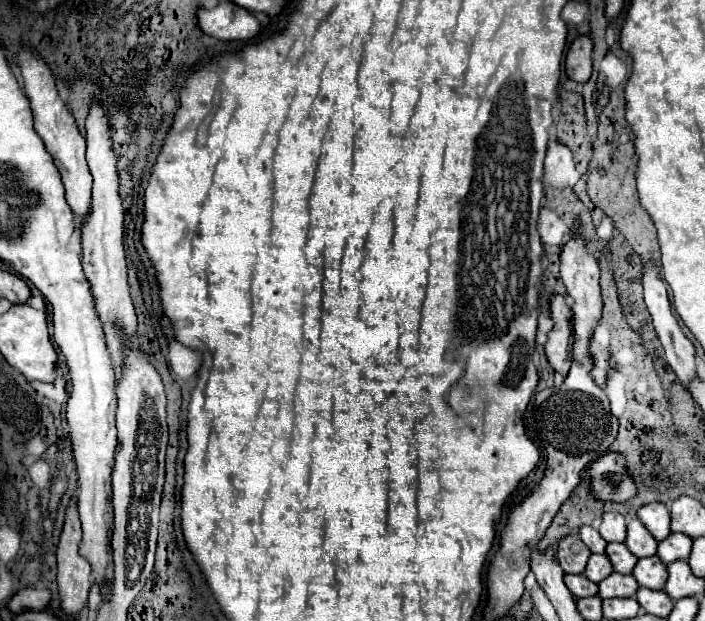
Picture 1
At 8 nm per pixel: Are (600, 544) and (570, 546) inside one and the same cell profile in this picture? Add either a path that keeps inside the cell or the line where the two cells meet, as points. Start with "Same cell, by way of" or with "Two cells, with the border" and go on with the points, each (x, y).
Two cells, with the border (578, 531), (581, 542), (584, 543), (586, 547), (588, 547), (588, 549), (591, 551), (591, 554)

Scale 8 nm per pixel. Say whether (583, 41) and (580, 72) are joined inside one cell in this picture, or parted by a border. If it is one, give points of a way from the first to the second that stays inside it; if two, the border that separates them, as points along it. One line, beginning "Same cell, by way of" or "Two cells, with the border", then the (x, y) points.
Same cell, by way of (585, 54)

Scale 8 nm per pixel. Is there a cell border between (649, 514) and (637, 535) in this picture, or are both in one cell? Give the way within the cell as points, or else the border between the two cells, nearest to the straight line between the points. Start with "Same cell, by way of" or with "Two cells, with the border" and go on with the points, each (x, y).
Two cells, with the border (635, 516), (642, 522), (642, 525), (646, 529), (648, 529), (649, 534), (652, 534), (652, 537), (657, 542)

